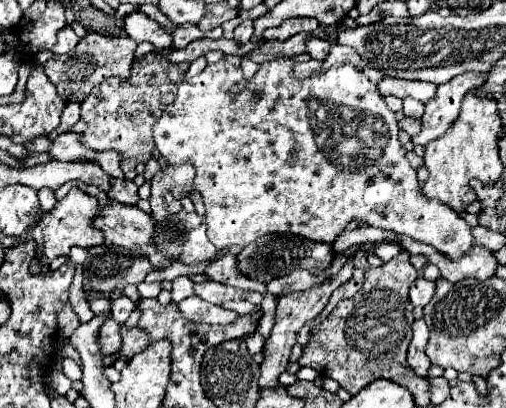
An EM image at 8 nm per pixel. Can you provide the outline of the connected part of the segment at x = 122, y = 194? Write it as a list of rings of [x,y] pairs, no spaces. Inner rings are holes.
[[[113,179],[107,195],[109,195],[109,199],[115,199],[115,201],[127,203],[127,205],[137,205],[137,201],[139,201],[137,185],[129,179]]]

